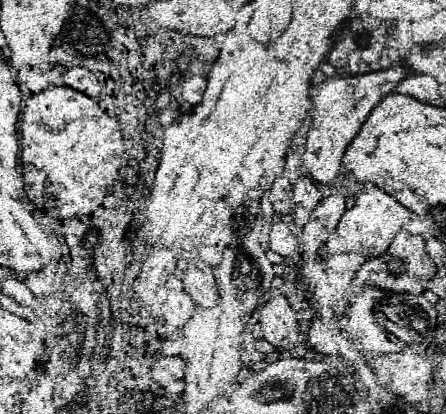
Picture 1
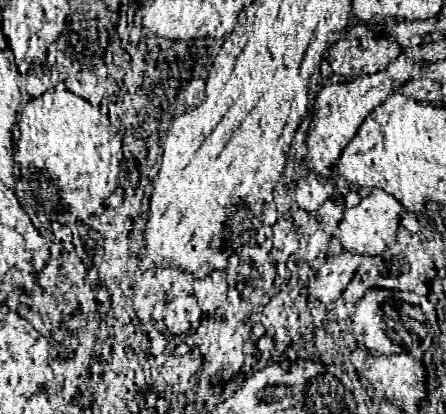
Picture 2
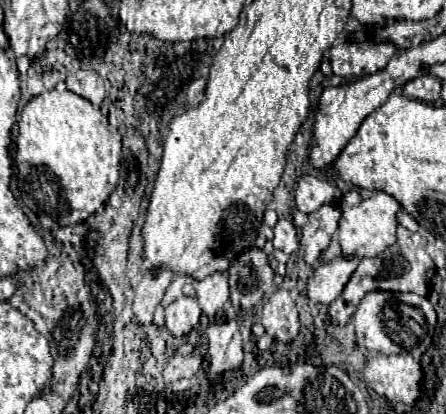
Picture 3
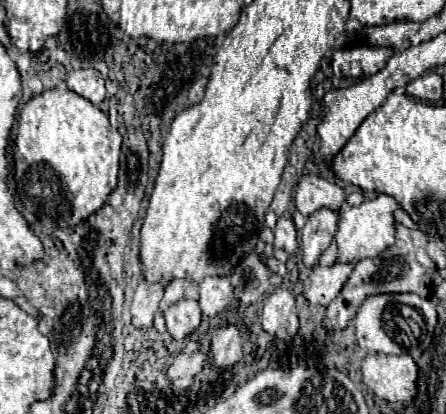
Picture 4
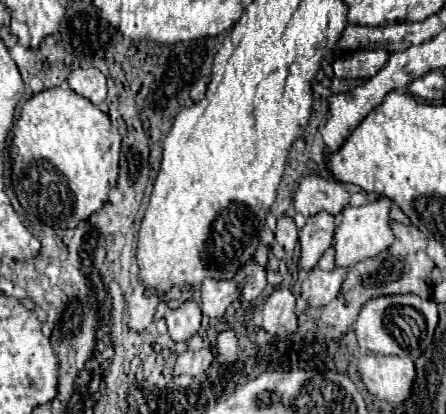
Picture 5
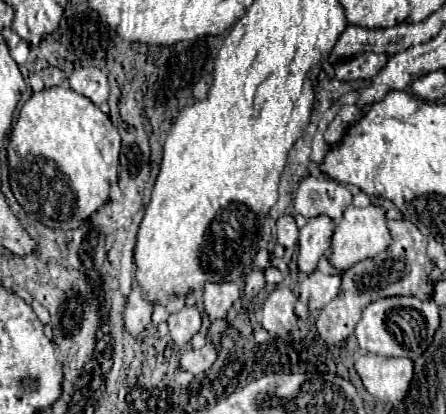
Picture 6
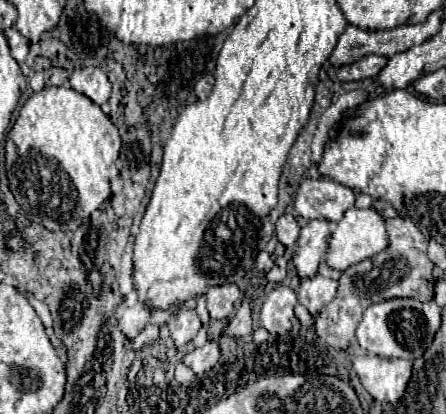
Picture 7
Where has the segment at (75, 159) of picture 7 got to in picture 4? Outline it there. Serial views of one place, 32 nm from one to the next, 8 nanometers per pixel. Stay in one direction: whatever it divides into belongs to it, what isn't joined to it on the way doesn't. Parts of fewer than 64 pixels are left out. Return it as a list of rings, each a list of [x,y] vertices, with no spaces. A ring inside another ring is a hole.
[[[56,86],[32,96],[20,112],[14,138],[14,178],[22,192],[20,196],[24,196],[24,208],[36,216],[50,216],[60,228],[74,228],[84,222],[106,204],[114,188],[112,178],[116,180],[118,176],[121,144],[122,136],[110,126],[107,114],[66,86]]]

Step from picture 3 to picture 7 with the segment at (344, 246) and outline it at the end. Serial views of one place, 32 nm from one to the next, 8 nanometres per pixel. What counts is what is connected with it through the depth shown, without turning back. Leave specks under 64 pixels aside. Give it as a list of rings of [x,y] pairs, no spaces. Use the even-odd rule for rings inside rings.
[[[350,208],[344,218],[340,222],[336,222],[330,238],[328,238],[328,252],[326,252],[326,264],[338,272],[344,272],[346,268],[350,268],[352,264],[358,264],[366,258],[376,256],[378,252],[382,252],[388,246],[388,234],[386,234],[386,226],[384,226],[384,218],[380,216],[380,212],[376,212],[374,208]]]

